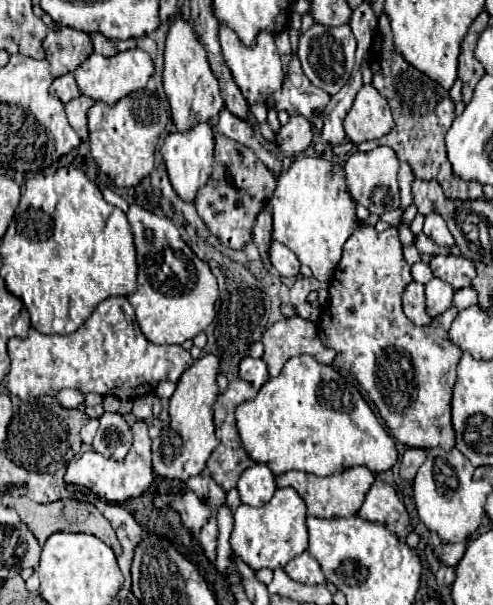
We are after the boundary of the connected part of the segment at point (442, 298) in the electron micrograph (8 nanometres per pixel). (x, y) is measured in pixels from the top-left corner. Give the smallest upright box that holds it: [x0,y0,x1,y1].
[426,278,452,316]

